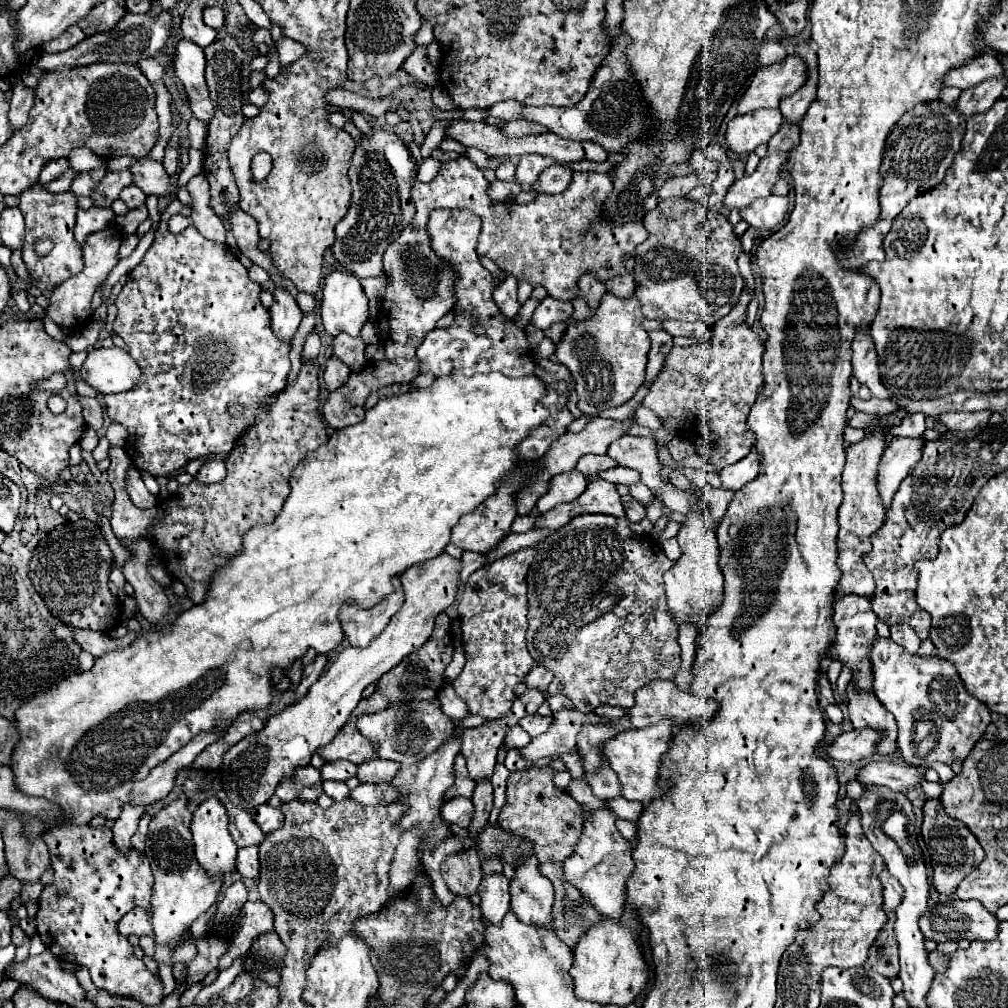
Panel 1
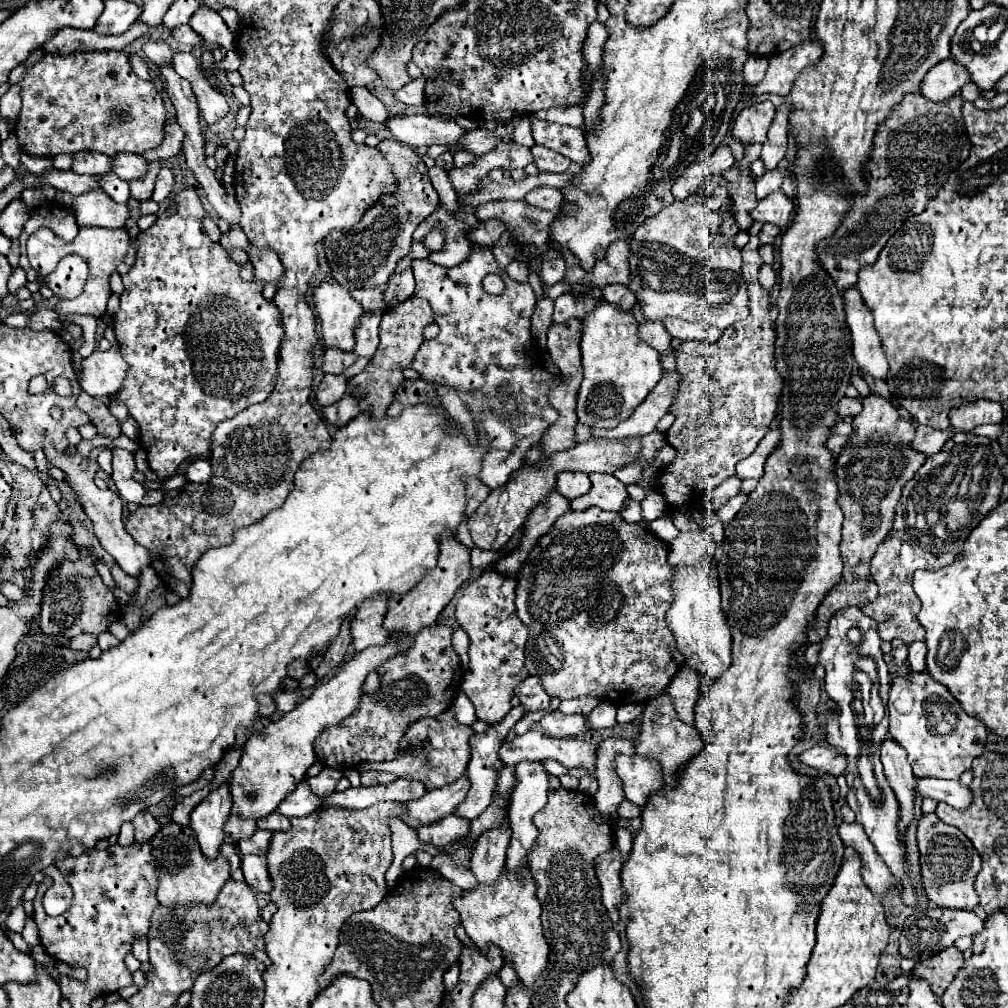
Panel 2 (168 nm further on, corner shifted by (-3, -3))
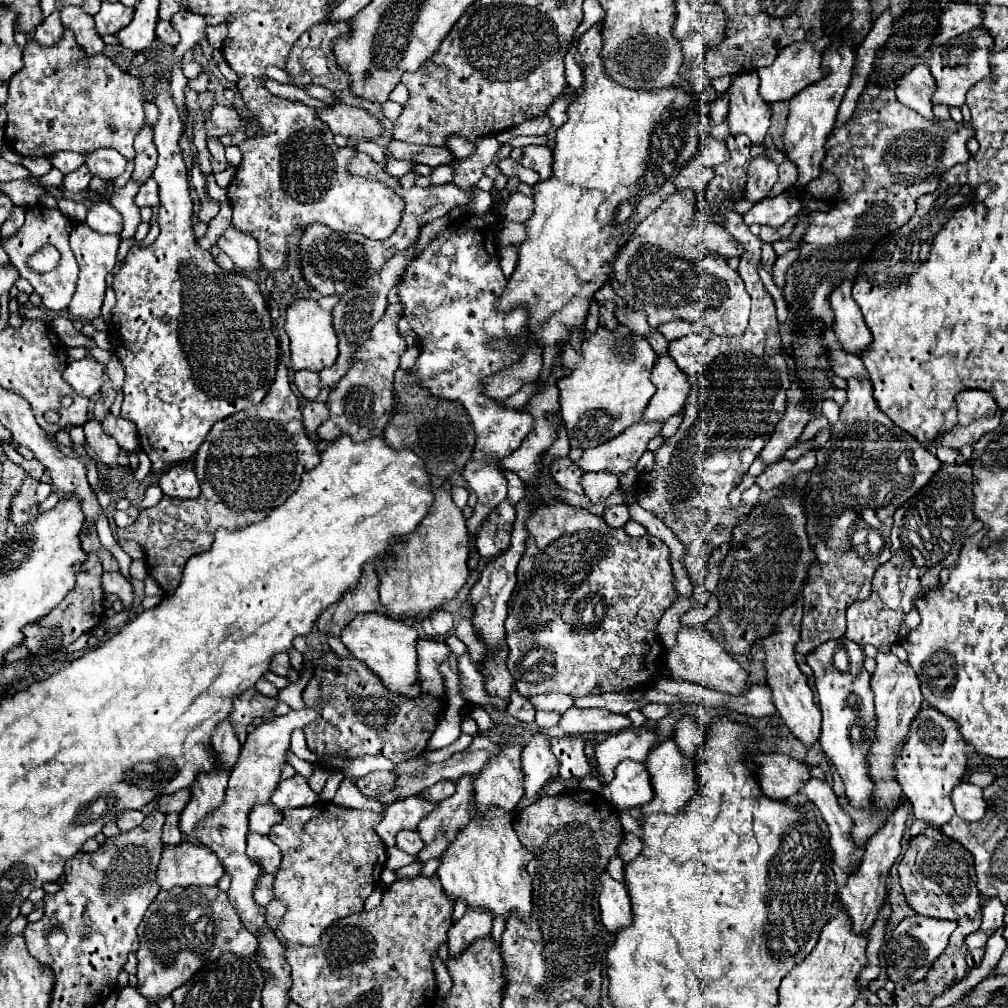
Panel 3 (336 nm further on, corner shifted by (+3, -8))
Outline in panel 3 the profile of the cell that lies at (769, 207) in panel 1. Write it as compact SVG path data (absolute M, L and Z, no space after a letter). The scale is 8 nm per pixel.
M781 193L777 197L767 197L767 199L755 203L743 215L743 221L747 225L759 223L759 225L769 225L773 229L779 229L791 217L795 217L799 213L801 213L801 201L797 197L791 197L789 193Z

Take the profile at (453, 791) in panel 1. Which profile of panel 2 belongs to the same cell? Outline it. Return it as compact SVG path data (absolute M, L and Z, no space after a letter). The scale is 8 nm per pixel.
M463 776L463 778L443 786L443 788L425 792L425 796L405 804L407 808L401 814L401 820L415 830L423 824L437 822L437 820L455 812L457 804L465 800L467 790L469 790L469 778Z

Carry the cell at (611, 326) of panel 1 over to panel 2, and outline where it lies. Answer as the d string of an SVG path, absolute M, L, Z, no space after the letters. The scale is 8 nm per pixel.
M603 302L581 320L583 382L577 392L577 418L589 428L615 428L627 420L663 376L661 356L637 338L637 322L631 312L619 312Z

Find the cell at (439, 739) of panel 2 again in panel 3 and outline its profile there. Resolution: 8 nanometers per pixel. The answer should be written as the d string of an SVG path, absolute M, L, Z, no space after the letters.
M445 779L445 781L439 781L435 785L431 785L427 791L421 791L421 797L427 799L427 801L443 801L447 797L451 797L455 791L455 781L451 779Z

